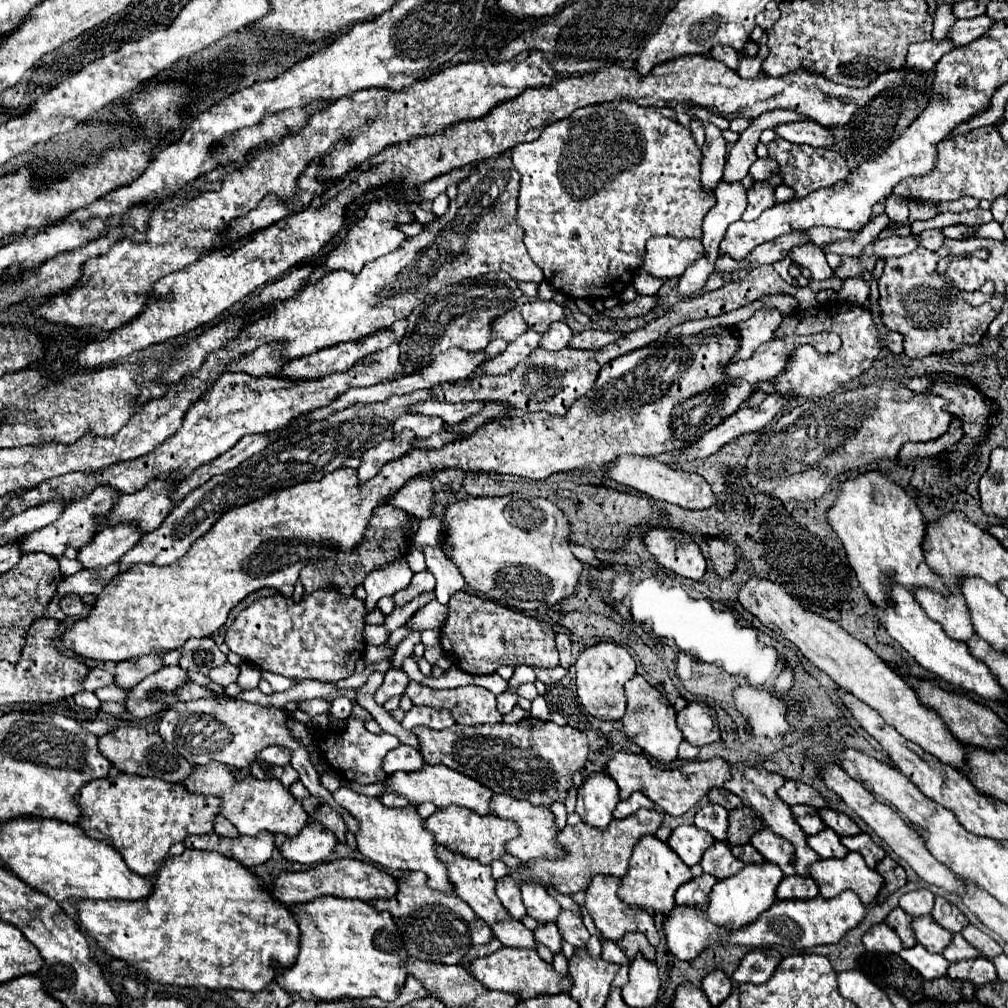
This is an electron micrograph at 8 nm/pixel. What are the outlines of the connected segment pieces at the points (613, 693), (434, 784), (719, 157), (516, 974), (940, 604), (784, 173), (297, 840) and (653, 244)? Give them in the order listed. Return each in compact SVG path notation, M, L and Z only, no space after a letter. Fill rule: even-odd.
M597 643L593 647L587 647L581 651L577 663L577 695L583 703L583 707L597 719L603 721L619 721L625 715L625 695L623 695L623 683L629 681L635 675L635 659L631 653L617 643Z
M425 765L421 771L415 773L393 773L385 779L385 793L399 793L409 799L409 803L433 803L437 807L445 807L449 803L467 807L479 815L489 813L489 801L491 801L491 789L483 787L481 783L473 781L471 777L457 773L453 769L447 769L445 765Z
M705 123L705 135L705 145L701 147L701 185L707 193L713 193L723 177L727 143L721 137L721 129L713 123Z
M501 947L499 951L487 955L487 957L477 957L469 963L467 971L483 983L487 989L499 989L517 995L519 999L531 999L537 995L553 995L553 993L568 992L571 988L571 978L557 975L557 971L545 963L537 951L531 949L511 949L511 947Z
M917 589L915 599L923 607L923 611L933 621L937 621L951 639L969 641L975 635L975 629L971 623L971 613L969 613L965 597L961 593L943 597L935 591Z
M775 137L767 145L767 149L769 149L769 157L779 163L779 175L781 175L783 183L795 191L795 199L801 199L815 189L831 187L849 175L847 161L837 151L831 151L831 149L815 149L809 145L795 145L781 137Z
M309 823L299 831L299 835L285 837L285 841L279 845L279 853L287 861L295 861L301 865L317 865L333 851L335 845L337 839L329 829L317 823Z
M651 237L645 245L639 269L659 279L681 277L687 265L691 265L701 255L703 245L697 239Z

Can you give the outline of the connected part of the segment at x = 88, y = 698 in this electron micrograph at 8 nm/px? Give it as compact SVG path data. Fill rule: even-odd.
M82 691L81 695L77 693L77 695L73 696L73 699L75 703L83 708L86 709L97 709L99 708L99 699L97 698L97 695L91 691Z

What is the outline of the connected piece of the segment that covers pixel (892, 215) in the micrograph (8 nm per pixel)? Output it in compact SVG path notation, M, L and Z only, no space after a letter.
M889 195L887 199L887 205L885 205L885 213L891 221L897 224L904 224L909 219L909 209L907 209L907 201L895 197L895 195Z

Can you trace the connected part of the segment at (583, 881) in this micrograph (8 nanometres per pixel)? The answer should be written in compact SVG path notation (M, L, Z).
M639 809L639 813L635 813L623 821L613 819L605 831L599 831L587 823L567 825L557 835L557 841L564 848L565 857L521 863L521 867L515 867L509 871L509 877L513 877L519 885L533 881L541 887L553 887L555 891L571 897L577 891L587 889L589 879L593 875L603 873L603 875L623 877L627 873L627 863L629 863L635 843L643 835L653 835L659 829L661 819L663 819L663 815L657 813L655 809Z

